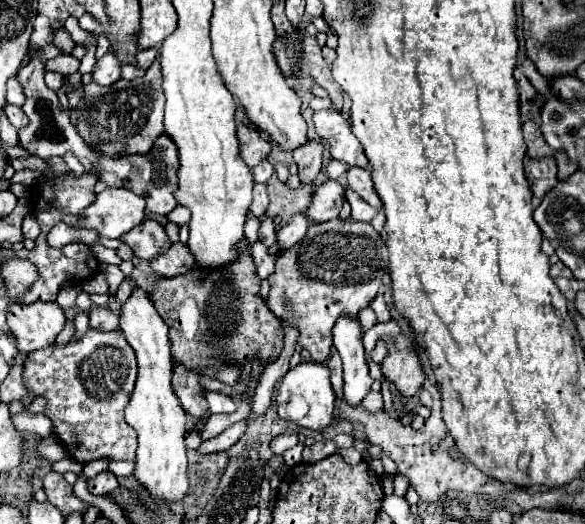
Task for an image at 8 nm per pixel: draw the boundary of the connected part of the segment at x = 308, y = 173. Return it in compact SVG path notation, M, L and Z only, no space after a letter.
M310 139L294 151L294 161L300 167L298 175L300 175L302 183L306 183L306 181L312 183L316 179L316 175L320 173L320 167L322 167L322 153L324 153L324 145L310 141Z

